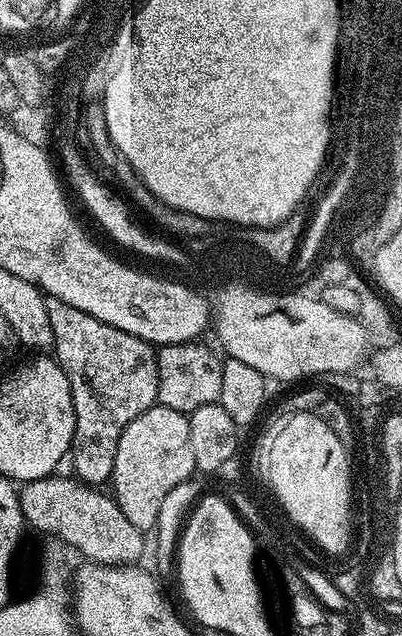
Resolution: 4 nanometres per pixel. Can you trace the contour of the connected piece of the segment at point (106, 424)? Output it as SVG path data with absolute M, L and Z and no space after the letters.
M46 298L48 320L54 336L54 358L61 364L72 388L76 428L68 462L74 465L73 477L88 487L101 487L114 477L116 448L124 428L157 403L159 370L155 347L130 333L104 324L64 300Z

